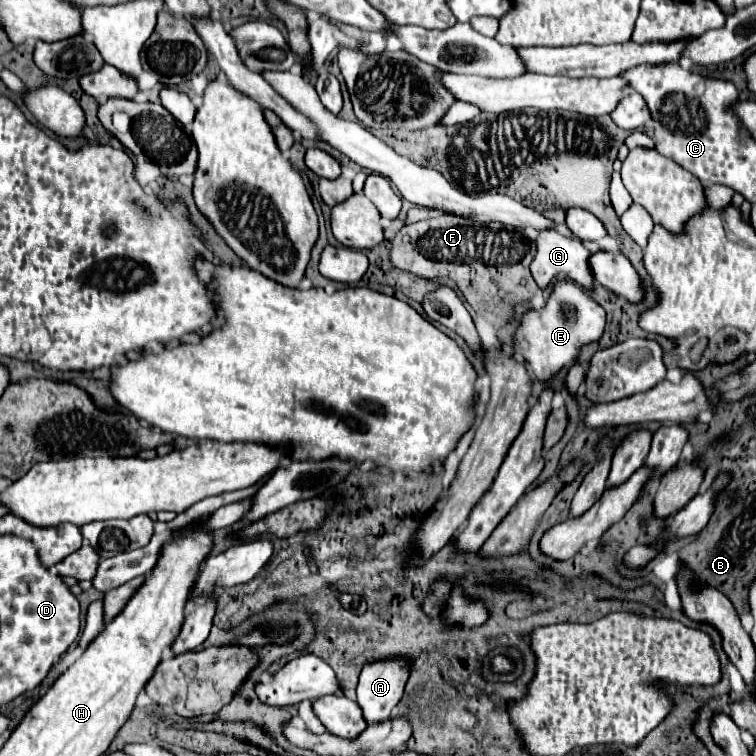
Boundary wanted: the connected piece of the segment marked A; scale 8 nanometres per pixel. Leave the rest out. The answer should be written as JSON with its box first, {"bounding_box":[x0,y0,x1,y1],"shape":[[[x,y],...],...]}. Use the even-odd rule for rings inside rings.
{"bounding_box":[356,655,410,723],"shape":[[[398,655],[396,659],[378,659],[364,665],[356,693],[368,723],[380,723],[390,717],[390,711],[402,699],[408,677],[410,663]]]}

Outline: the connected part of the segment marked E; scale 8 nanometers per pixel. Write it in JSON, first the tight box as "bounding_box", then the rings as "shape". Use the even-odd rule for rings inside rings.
{"bounding_box":[512,279,606,383],"shape":[[[556,279],[550,287],[546,305],[540,309],[528,309],[522,315],[514,333],[512,355],[526,363],[534,379],[548,383],[580,355],[584,345],[598,341],[604,333],[604,327],[606,311],[592,299],[592,295],[574,281]],[[522,343],[526,343],[526,347],[522,347]]]}

